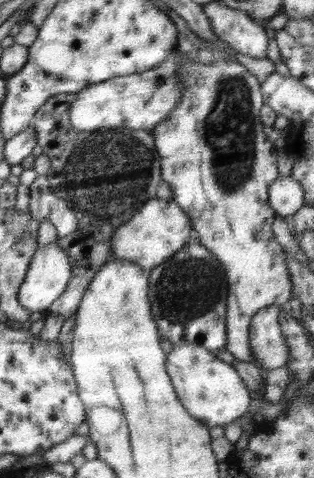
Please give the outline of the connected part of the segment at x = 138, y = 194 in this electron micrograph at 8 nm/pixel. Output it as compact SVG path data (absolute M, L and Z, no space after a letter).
M58 94L48 98L33 115L31 123L36 131L37 145L51 161L46 174L49 189L63 199L78 218L76 231L56 240L70 256L72 277L66 291L50 305L48 312L60 315L64 320L77 311L88 284L110 258L110 239L114 231L144 203L156 198L156 189L162 183L161 159L155 151L152 132L124 127L76 131L71 127L68 115L75 99L76 94Z

